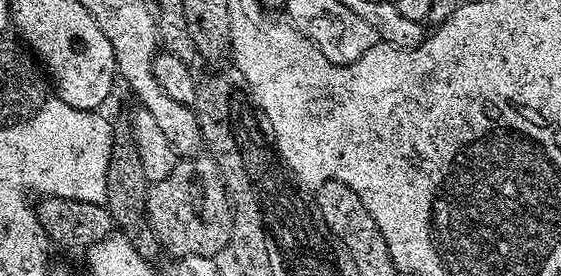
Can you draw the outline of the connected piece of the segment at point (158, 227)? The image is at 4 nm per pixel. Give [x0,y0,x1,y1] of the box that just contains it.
[145,155,233,258]

